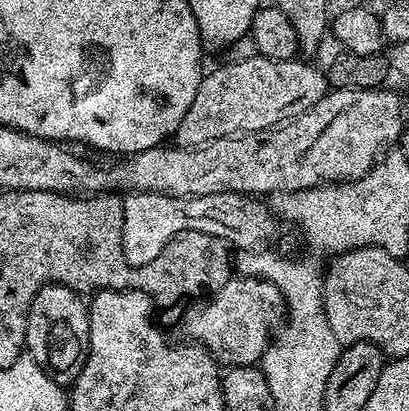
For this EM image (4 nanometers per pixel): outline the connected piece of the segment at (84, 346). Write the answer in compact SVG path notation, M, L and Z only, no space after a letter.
M48 285L42 286L40 292L32 300L30 311L26 317L26 344L25 349L29 357L36 364L40 364L56 379L59 386L69 387L78 378L78 374L86 364L86 357L90 354L90 312L87 303L83 300L79 291L69 290L66 286Z

